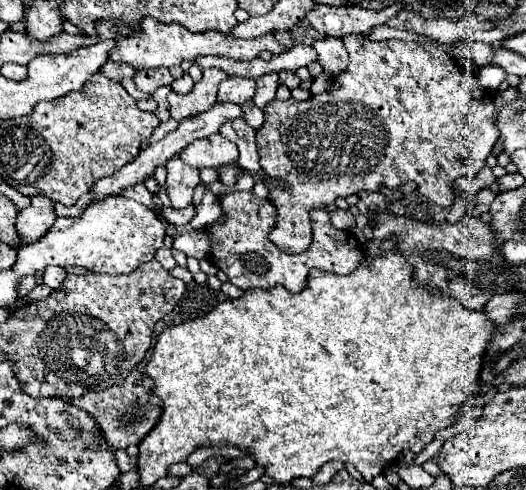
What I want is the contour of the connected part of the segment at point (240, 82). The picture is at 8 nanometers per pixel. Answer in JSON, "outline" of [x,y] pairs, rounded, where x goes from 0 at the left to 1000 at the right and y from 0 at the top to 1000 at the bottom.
{"outline":[[[437,155],[418,171],[414,184],[414,212],[422,208],[441,208],[441,212],[464,212],[483,196],[487,167],[483,159],[456,159],[456,155]]]}

